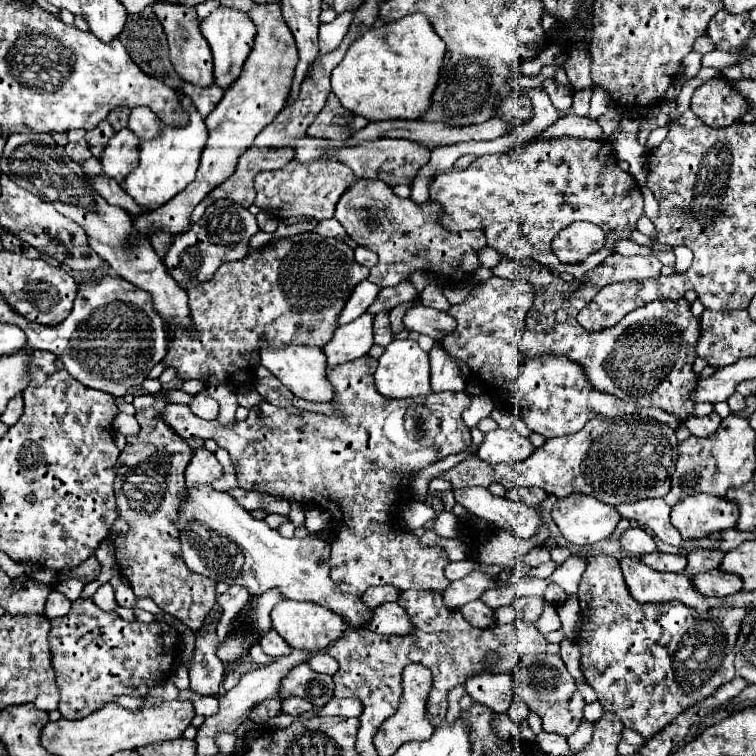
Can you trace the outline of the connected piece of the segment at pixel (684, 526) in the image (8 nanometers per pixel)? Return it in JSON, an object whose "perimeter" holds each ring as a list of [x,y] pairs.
{"perimeter":[[[690,495],[672,507],[672,525],[684,539],[706,537],[714,531],[736,527],[738,507],[726,497]]]}

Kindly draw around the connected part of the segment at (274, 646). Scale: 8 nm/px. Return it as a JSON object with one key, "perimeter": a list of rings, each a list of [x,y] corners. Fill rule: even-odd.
{"perimeter":[[[272,629],[268,631],[262,639],[260,639],[260,647],[266,655],[272,655],[272,657],[282,657],[282,655],[290,655],[292,649],[290,645]]]}

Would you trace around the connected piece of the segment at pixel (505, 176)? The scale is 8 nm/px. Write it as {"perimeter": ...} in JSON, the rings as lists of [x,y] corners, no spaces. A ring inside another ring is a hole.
{"perimeter":[[[552,139],[552,141],[534,141],[530,143],[526,149],[518,151],[518,153],[496,153],[496,155],[484,155],[484,157],[478,157],[468,169],[464,171],[456,171],[456,169],[450,169],[442,175],[438,175],[432,183],[430,183],[430,199],[432,201],[438,201],[444,209],[444,215],[440,217],[440,223],[448,229],[448,231],[470,231],[470,229],[480,229],[484,231],[486,239],[488,239],[488,245],[492,249],[496,249],[500,253],[500,257],[504,259],[512,259],[512,261],[520,261],[520,259],[534,259],[538,263],[542,263],[544,267],[548,267],[552,273],[570,273],[574,277],[582,277],[586,271],[598,267],[608,255],[614,253],[614,243],[620,241],[620,239],[628,239],[630,233],[636,229],[636,223],[638,219],[644,215],[644,197],[642,197],[642,191],[640,191],[640,185],[636,183],[636,189],[634,189],[634,177],[630,177],[626,171],[622,171],[618,167],[618,161],[616,161],[616,155],[614,155],[614,147],[610,141],[600,141],[600,139]],[[574,221],[588,221],[588,223],[594,223],[598,225],[604,233],[606,233],[606,245],[604,249],[596,251],[594,255],[590,255],[584,263],[578,263],[578,265],[566,265],[566,263],[560,263],[558,257],[554,257],[552,249],[550,249],[550,243],[552,239],[558,235],[558,231],[562,231],[566,225],[574,223]]]}

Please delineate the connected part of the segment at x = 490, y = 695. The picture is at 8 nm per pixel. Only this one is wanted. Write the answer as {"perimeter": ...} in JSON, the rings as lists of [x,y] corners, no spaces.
{"perimeter":[[[480,673],[464,683],[466,693],[480,705],[490,707],[494,713],[506,713],[512,703],[512,675],[510,673]]]}

